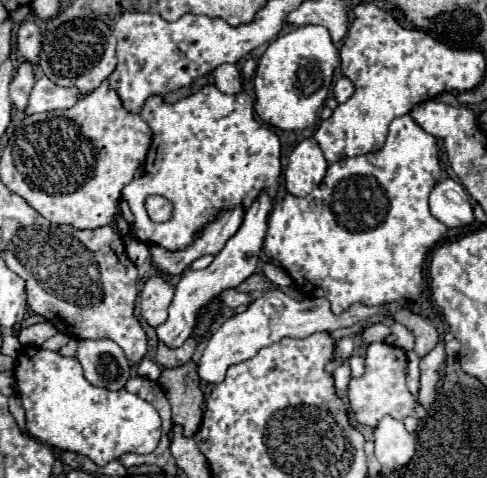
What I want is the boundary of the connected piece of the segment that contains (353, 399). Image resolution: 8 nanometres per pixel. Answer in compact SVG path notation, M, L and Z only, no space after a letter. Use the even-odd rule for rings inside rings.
M372 343L366 349L366 373L360 379L352 377L348 385L348 403L352 409L352 419L356 419L362 425L376 427L376 423L384 415L404 419L414 413L414 399L408 393L404 381L404 363L406 363L406 353L398 347Z

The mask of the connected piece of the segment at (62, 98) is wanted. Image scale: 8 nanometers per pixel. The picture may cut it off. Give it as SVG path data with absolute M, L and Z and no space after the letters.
M40 77L40 79L36 79L36 85L28 99L26 115L68 109L68 107L74 107L80 99L82 99L82 95L80 95L78 87L60 87L60 85L52 83L48 77Z

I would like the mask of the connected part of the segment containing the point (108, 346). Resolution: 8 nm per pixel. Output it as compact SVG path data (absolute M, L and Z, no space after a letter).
M110 339L102 341L78 341L76 359L84 369L88 383L118 391L130 379L130 365L124 357L124 351Z

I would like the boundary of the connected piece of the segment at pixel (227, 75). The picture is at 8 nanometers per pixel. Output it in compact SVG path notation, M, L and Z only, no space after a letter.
M224 63L224 65L218 65L214 71L212 71L212 77L214 77L214 83L216 87L222 91L222 93L236 93L236 91L242 91L242 75L238 71L236 65L230 65L230 63Z

